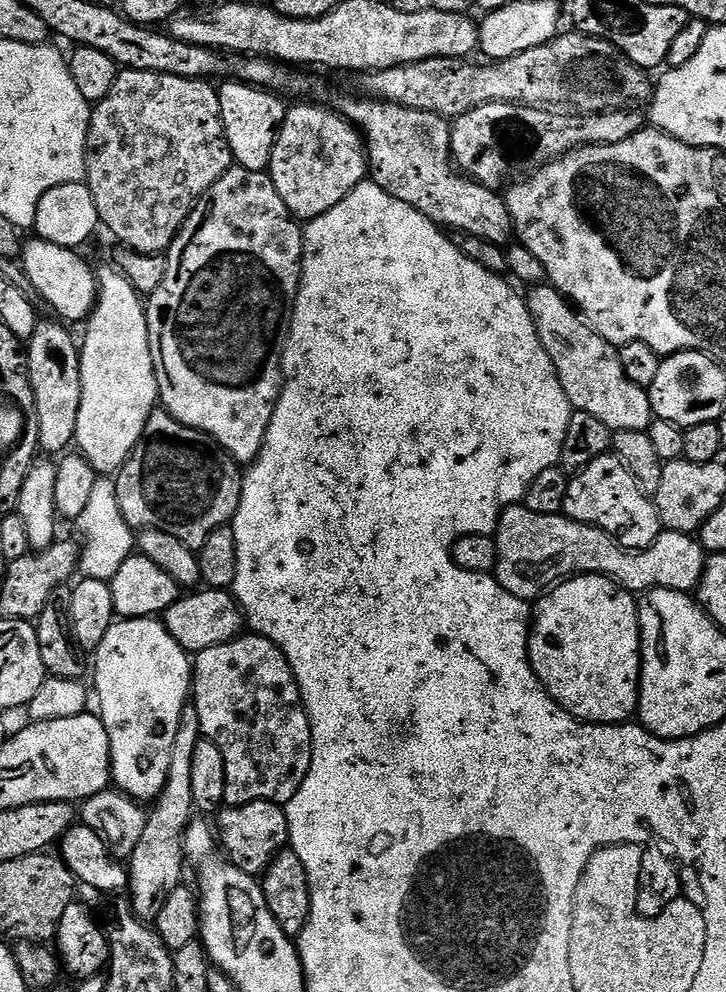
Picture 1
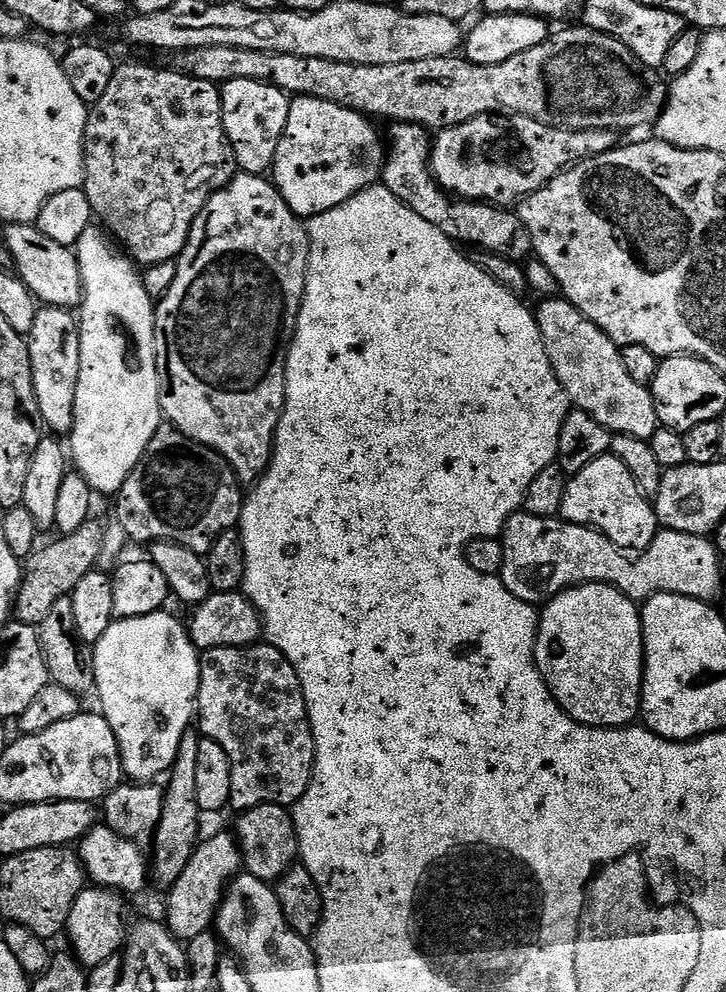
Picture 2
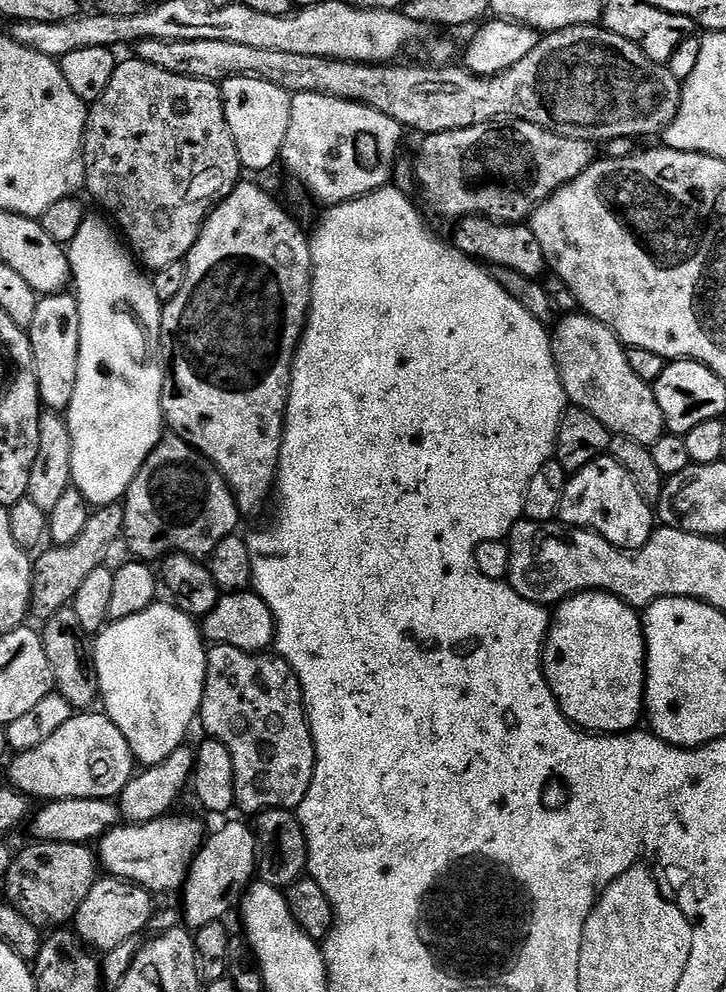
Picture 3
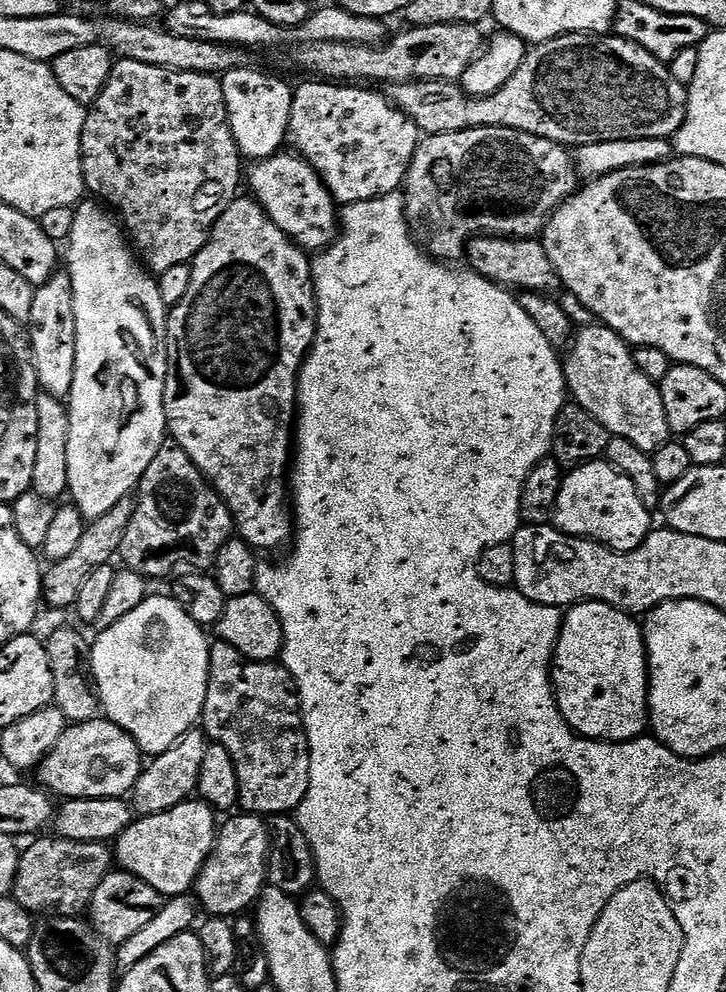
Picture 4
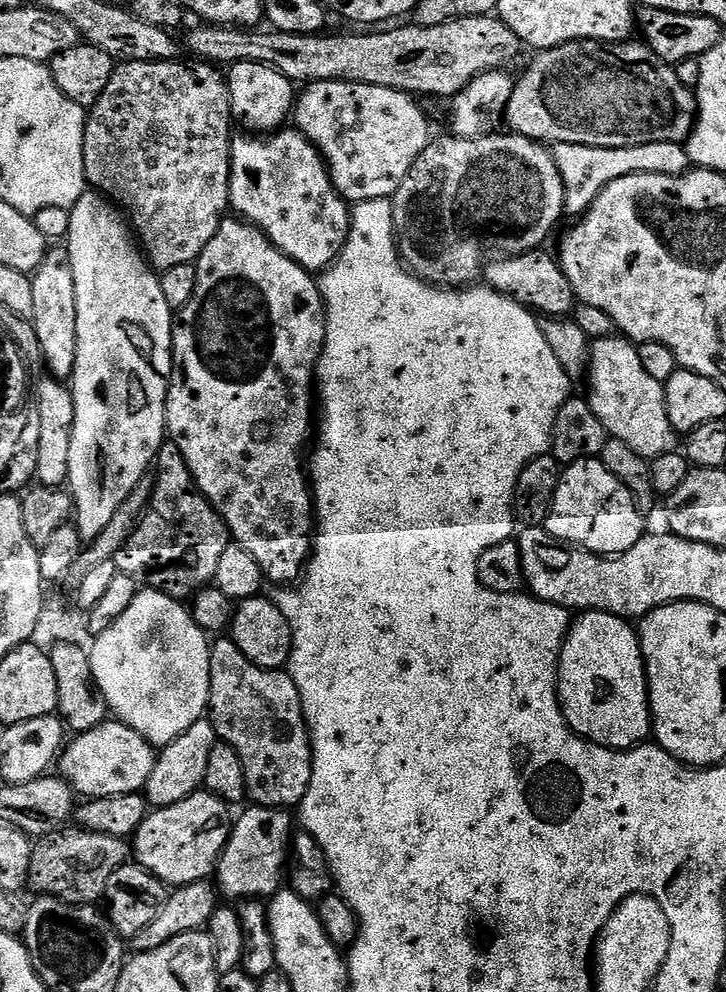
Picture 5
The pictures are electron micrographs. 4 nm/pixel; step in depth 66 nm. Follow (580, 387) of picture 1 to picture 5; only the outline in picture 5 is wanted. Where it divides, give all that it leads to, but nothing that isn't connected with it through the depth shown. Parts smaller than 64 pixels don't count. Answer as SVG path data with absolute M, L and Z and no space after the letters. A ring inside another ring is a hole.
M620 334L591 341L588 353L587 384L586 399L590 410L598 414L598 422L602 422L602 426L608 431L611 439L626 442L626 446L630 446L634 454L644 457L649 462L667 452L677 451L678 434L670 426L670 414L666 414L664 386L642 367L642 358L638 358L638 347L633 341Z

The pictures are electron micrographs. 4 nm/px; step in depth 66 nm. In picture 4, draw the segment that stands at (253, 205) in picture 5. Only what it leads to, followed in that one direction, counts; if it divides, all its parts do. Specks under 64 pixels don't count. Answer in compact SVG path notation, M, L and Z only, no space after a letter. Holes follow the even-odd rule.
M277 154L268 160L257 160L251 165L252 173L247 173L246 184L252 187L251 195L257 204L261 204L266 215L289 236L298 247L316 254L328 247L338 235L338 205L334 197L328 192L328 187L321 180L320 175L312 169L311 164L299 154L284 156Z

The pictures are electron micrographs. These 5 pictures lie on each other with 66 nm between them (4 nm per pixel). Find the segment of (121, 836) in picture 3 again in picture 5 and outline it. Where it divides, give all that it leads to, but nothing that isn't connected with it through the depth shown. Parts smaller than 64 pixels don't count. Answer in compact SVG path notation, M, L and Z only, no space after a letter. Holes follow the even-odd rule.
M207 790L190 794L174 806L149 811L148 817L131 837L130 852L135 863L154 874L165 886L193 884L215 873L220 855L232 833L234 816L229 805Z

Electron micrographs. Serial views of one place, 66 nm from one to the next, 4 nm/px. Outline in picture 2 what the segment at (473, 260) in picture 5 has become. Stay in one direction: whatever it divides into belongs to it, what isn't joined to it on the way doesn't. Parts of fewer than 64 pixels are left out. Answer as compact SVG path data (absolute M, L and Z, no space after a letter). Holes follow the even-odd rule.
M479 116L435 133L430 161L432 177L445 192L461 201L474 200L511 209L530 194L542 190L542 186L569 166L617 147L616 136L611 128L570 130L555 128L525 116Z

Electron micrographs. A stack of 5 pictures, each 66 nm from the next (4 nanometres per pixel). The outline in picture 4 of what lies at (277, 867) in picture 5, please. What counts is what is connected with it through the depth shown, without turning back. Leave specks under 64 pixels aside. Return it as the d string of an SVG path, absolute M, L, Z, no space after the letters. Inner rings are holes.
M232 814L219 825L216 845L200 870L194 885L194 896L208 916L235 918L247 913L257 903L268 878L270 824L263 816Z

